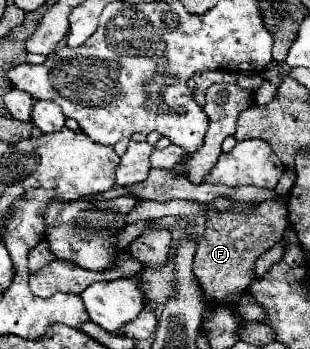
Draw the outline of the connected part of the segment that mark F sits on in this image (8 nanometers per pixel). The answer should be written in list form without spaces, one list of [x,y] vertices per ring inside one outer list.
[[[267,201],[259,203],[255,211],[211,211],[205,219],[205,233],[195,253],[195,277],[205,291],[205,299],[217,303],[235,303],[239,301],[239,295],[251,285],[253,267],[259,255],[275,247],[275,243],[279,243],[283,237],[283,231],[289,225],[287,207],[283,207],[283,203]]]

